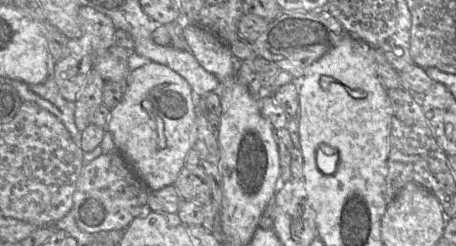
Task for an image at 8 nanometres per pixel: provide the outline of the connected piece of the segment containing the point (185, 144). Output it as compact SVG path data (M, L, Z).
M149 62L132 70L124 84L121 102L110 110L107 131L112 136L116 150L124 157L137 176L151 189L159 190L172 185L181 169L185 166L188 151L194 148L197 137L196 108L191 87L179 74L169 67Z

